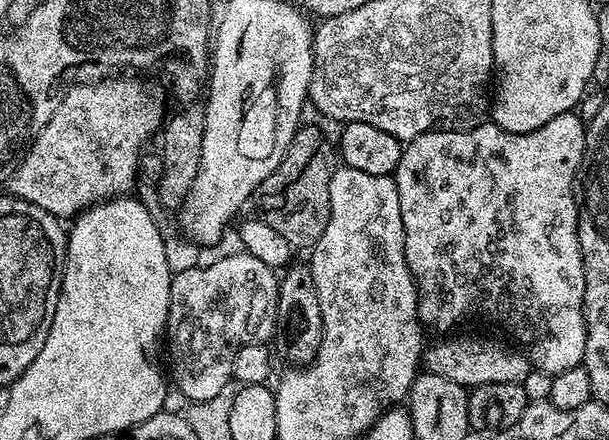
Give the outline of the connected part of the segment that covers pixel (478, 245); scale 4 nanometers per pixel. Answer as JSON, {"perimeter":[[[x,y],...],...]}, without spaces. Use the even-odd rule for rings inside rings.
{"perimeter":[[[570,112],[555,116],[555,120],[547,120],[543,128],[535,128],[535,132],[526,134],[512,134],[503,128],[492,124],[482,124],[474,126],[471,130],[428,130],[425,134],[420,134],[417,138],[412,138],[410,142],[404,143],[401,159],[395,171],[395,181],[399,188],[399,208],[403,212],[403,232],[405,233],[405,255],[407,256],[407,268],[413,277],[413,283],[417,286],[417,314],[421,318],[422,327],[429,330],[445,330],[441,332],[453,332],[460,322],[465,322],[468,318],[481,317],[483,321],[490,322],[493,326],[498,326],[501,330],[506,330],[514,338],[516,345],[520,347],[532,369],[542,370],[548,374],[555,375],[559,372],[567,372],[567,368],[575,368],[582,365],[585,360],[585,317],[583,316],[583,292],[585,291],[585,273],[583,272],[583,256],[579,248],[579,236],[577,235],[577,196],[575,193],[575,183],[577,181],[577,170],[583,160],[585,151],[585,128],[586,119],[580,118],[580,113]]]}

